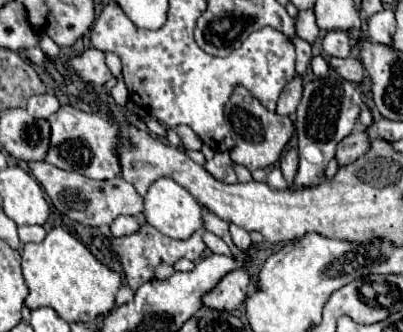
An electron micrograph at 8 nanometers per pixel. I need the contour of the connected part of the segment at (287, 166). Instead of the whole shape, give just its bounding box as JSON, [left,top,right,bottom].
[279,150,299,184]

